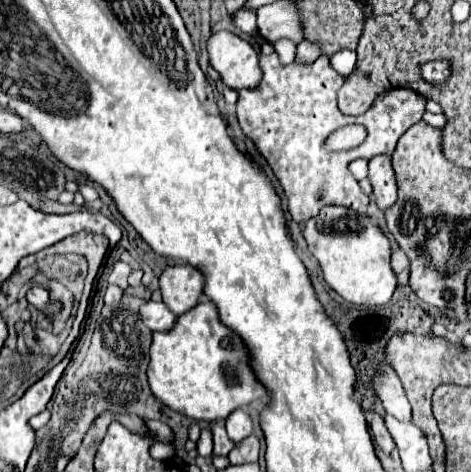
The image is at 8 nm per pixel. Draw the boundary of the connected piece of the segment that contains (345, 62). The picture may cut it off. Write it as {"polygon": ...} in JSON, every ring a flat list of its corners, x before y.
{"polygon":[[348,49,338,51,338,53,334,53,334,55,330,57,330,63,332,63,332,67,334,67,340,75,350,77,350,75,356,71,356,53,354,53,354,51,348,51]]}

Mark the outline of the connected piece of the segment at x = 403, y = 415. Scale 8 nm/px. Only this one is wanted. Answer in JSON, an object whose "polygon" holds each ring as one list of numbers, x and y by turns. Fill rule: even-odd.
{"polygon":[[380,365,380,375,376,379,376,393,388,415,394,415,400,421,408,421,408,423,412,421,412,411,410,411,410,403,406,399,404,387,396,371,392,371,386,365]]}

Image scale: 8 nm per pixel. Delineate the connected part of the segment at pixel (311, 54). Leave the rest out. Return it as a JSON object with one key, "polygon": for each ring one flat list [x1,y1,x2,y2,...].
{"polygon":[[302,41,300,45,298,45,298,49,296,49,296,61,300,61,302,65,306,63,310,63,312,59,316,59,320,55,320,51,314,47,314,45,310,45,308,41]]}

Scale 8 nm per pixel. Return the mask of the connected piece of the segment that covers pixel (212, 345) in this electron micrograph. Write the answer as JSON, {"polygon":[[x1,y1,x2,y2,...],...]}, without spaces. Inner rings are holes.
{"polygon":[[210,301,182,313,170,331,154,331,148,383,164,405,194,421,208,423,224,421,234,409,268,395,248,367,248,355,240,337,220,323,218,311]]}

